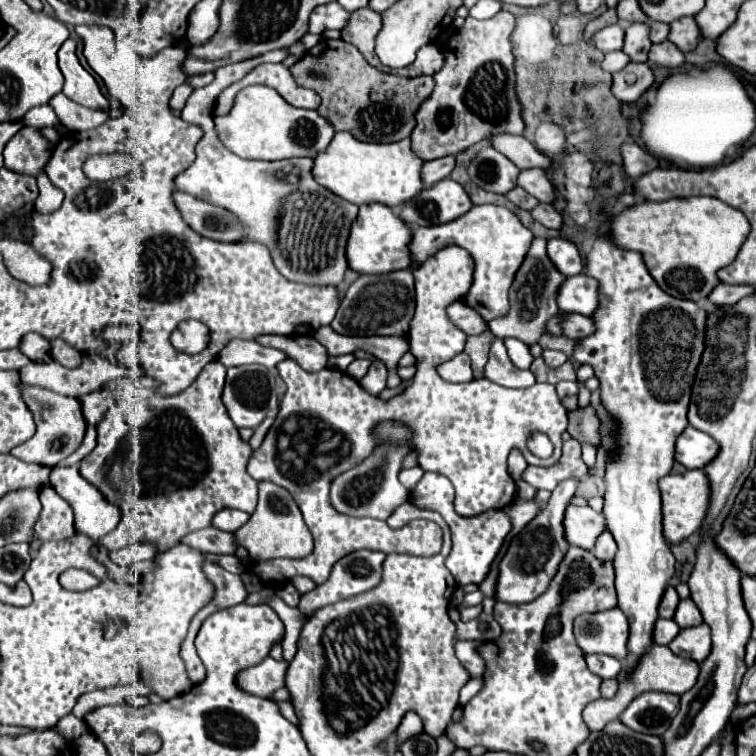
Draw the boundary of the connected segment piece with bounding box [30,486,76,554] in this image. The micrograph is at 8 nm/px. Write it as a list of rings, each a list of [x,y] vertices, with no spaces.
[[[44,486],[40,490],[42,512],[38,522],[34,524],[34,540],[30,542],[30,552],[36,554],[44,542],[66,540],[76,534],[74,530],[74,510],[70,504],[52,490],[52,486]]]

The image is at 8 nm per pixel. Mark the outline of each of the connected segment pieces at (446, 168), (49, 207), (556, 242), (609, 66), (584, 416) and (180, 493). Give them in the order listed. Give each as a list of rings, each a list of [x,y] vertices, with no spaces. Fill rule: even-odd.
[[[444,156],[438,160],[430,160],[422,164],[422,184],[424,188],[430,188],[438,180],[446,178],[454,168],[454,156]]]
[[[40,172],[36,176],[36,180],[38,180],[38,188],[40,188],[40,194],[36,198],[36,210],[40,210],[40,212],[58,210],[58,206],[64,200],[64,194],[60,190],[56,190],[56,186],[50,182],[46,172]]]
[[[566,238],[548,240],[548,256],[552,258],[554,266],[562,270],[564,276],[574,276],[582,272],[582,258],[578,254],[578,248]]]
[[[608,52],[606,56],[604,56],[604,60],[602,60],[602,70],[606,70],[606,72],[618,72],[618,70],[622,70],[626,64],[628,64],[630,60],[628,60],[628,56],[624,54],[624,52]]]
[[[588,406],[584,410],[572,410],[568,412],[570,418],[570,426],[568,432],[572,438],[576,438],[578,442],[590,442],[594,446],[598,446],[598,418],[594,416],[594,410]]]
[[[214,360],[202,368],[200,376],[192,386],[188,386],[188,390],[176,396],[154,394],[154,380],[150,380],[148,376],[140,378],[140,384],[130,384],[128,380],[132,378],[118,378],[102,384],[102,390],[112,394],[114,406],[110,406],[102,422],[96,424],[98,444],[86,456],[86,462],[82,460],[78,468],[88,482],[92,482],[108,500],[112,498],[112,502],[118,502],[118,506],[122,508],[122,522],[118,524],[118,528],[100,540],[104,548],[116,550],[126,544],[154,542],[158,550],[164,552],[170,546],[178,544],[186,534],[210,526],[210,520],[218,510],[236,508],[248,514],[256,510],[258,482],[246,472],[246,462],[252,454],[252,448],[240,438],[238,428],[226,414],[226,408],[220,400],[224,378],[226,368],[222,366],[222,362]],[[132,462],[138,462],[138,472],[134,478],[126,478],[124,464]]]

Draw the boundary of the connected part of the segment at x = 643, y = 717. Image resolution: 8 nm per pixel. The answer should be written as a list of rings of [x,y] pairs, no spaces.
[[[644,692],[622,712],[620,720],[628,728],[644,734],[662,736],[678,712],[680,696],[664,692]]]

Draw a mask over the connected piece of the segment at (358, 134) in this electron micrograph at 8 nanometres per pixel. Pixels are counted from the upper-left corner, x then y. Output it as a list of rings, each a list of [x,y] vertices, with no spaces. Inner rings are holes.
[[[322,38],[290,68],[290,72],[298,86],[310,88],[322,98],[322,110],[318,110],[322,118],[326,118],[336,130],[346,130],[362,142],[384,144],[408,138],[416,124],[414,114],[420,102],[426,100],[434,88],[432,76],[400,78],[372,68],[358,48],[344,40]],[[318,68],[324,68],[324,78],[310,76],[310,72]]]

